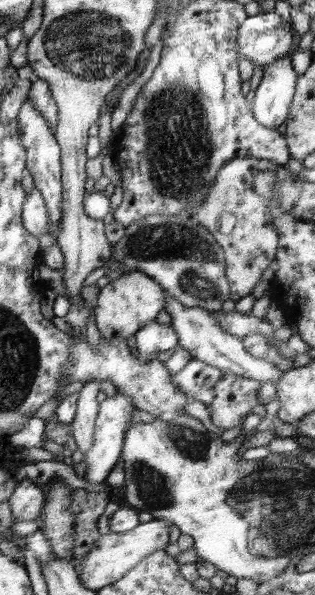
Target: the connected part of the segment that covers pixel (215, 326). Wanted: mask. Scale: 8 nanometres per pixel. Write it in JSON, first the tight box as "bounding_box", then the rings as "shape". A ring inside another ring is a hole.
{"bounding_box":[164,294,282,384],"shape":[[[167,294],[167,303],[164,309],[171,315],[171,325],[176,332],[177,340],[193,359],[204,361],[204,363],[228,371],[236,375],[252,378],[260,384],[268,381],[278,383],[282,377],[282,370],[276,364],[266,360],[266,358],[256,358],[251,356],[243,346],[242,339],[227,334],[214,318],[214,314],[200,307],[186,307],[182,302],[178,302],[174,296]]]}

